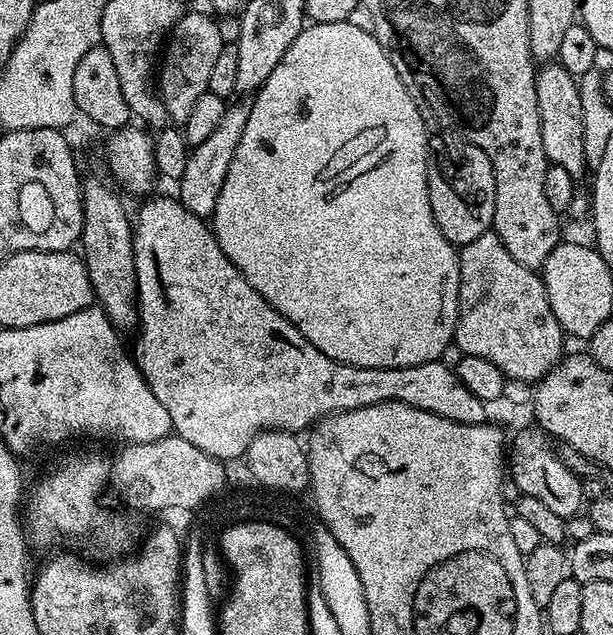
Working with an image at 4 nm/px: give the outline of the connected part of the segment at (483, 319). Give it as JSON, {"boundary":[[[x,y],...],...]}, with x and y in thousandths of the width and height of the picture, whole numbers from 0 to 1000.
{"boundary":[[[806,364],[749,387],[747,409],[750,482],[742,548],[750,548],[749,554],[759,562],[780,559],[780,565],[799,565],[830,602],[883,600],[923,556],[923,526],[910,502],[904,502],[904,490],[897,490],[897,471],[891,471],[883,431],[852,420]]]}

